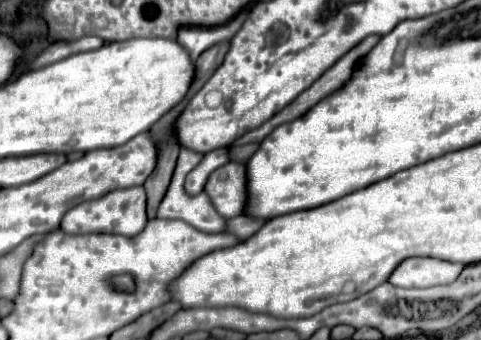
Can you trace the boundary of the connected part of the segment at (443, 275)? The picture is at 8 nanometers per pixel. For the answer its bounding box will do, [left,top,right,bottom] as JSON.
[388,256,464,288]

